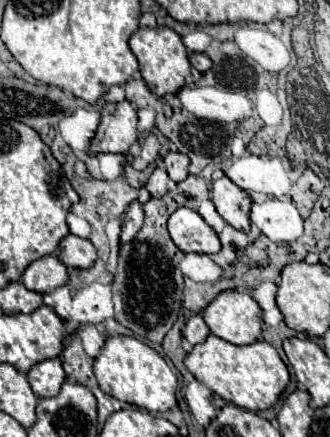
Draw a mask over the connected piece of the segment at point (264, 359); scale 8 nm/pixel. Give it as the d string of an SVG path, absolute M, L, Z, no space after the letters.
M210 334L206 342L196 344L192 348L192 352L184 360L184 366L206 388L250 412L272 408L280 400L280 394L284 392L290 380L286 364L280 360L278 352L264 340L258 340L248 346L236 346Z

